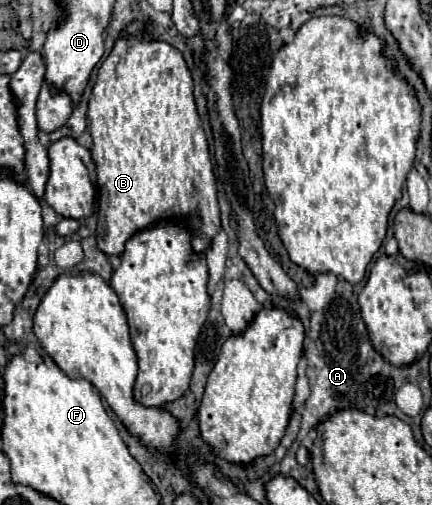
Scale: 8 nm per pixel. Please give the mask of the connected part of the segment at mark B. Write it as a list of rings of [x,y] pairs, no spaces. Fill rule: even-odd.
[[[131,22],[123,32],[121,38],[115,42],[111,54],[103,60],[103,64],[99,66],[97,72],[97,80],[89,98],[89,130],[93,136],[93,160],[97,166],[97,186],[99,186],[99,224],[97,224],[97,244],[105,254],[121,254],[125,248],[125,242],[139,230],[155,224],[157,220],[163,218],[181,218],[181,216],[189,216],[191,218],[191,226],[195,228],[195,238],[193,238],[193,248],[197,252],[205,252],[209,248],[211,238],[217,234],[219,230],[219,204],[217,204],[217,190],[215,190],[215,176],[213,176],[213,166],[211,166],[211,158],[209,158],[209,146],[207,146],[207,138],[205,132],[201,128],[201,120],[197,114],[197,106],[195,106],[195,98],[193,98],[193,80],[191,80],[191,72],[183,60],[183,54],[173,48],[167,42],[161,40],[153,40],[153,38],[145,38],[143,34],[143,22]]]

